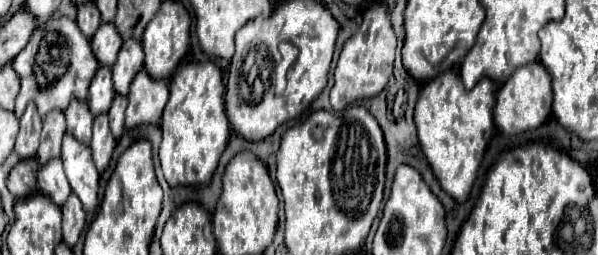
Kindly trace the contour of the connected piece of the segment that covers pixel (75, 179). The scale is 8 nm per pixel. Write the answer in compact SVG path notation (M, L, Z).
M66 134L62 142L62 162L72 192L78 194L86 212L92 212L98 206L98 170L92 162L90 148L78 142L74 136Z

